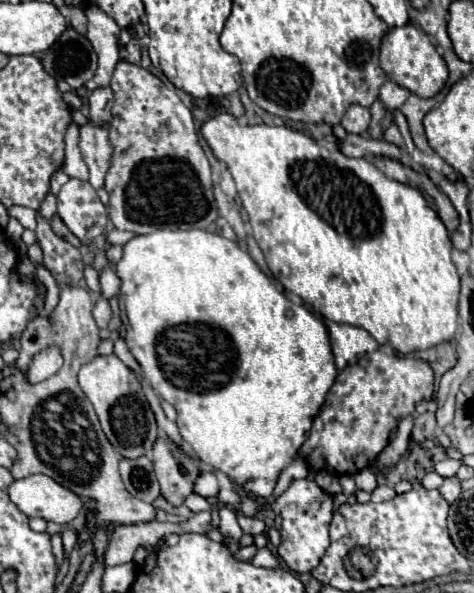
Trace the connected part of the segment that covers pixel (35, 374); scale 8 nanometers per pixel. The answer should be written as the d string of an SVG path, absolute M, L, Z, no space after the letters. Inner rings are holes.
M56 348L42 350L40 354L36 354L36 358L32 360L32 366L28 368L28 380L32 384L42 382L44 378L56 374L56 370L60 370L60 366L62 366L60 350L56 350Z

